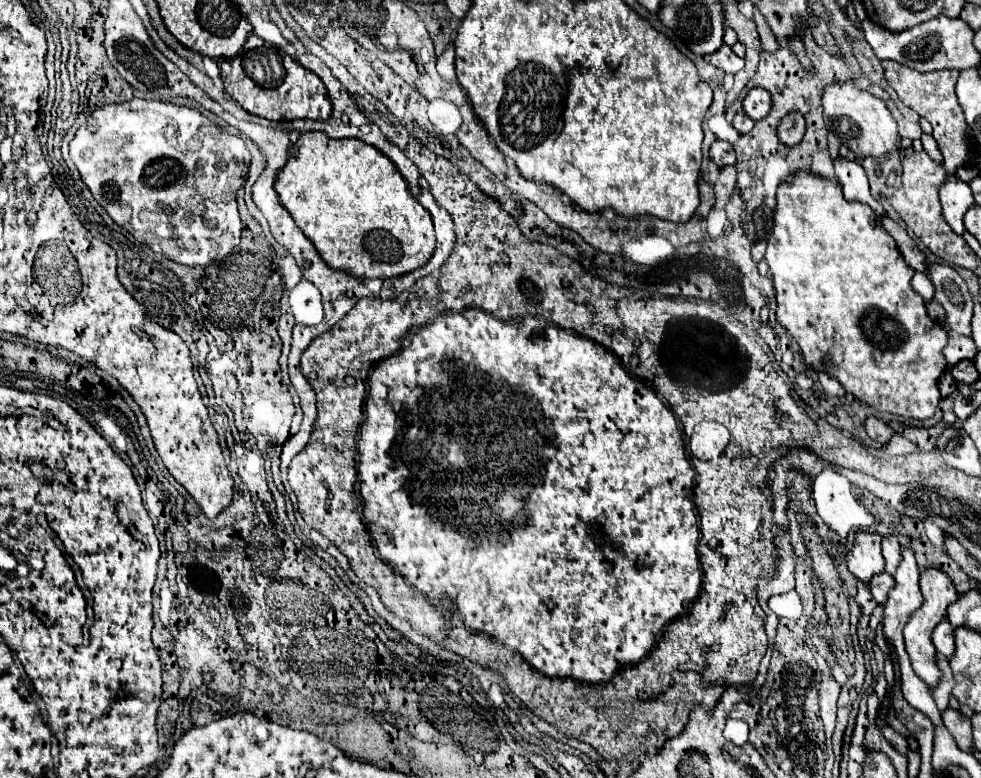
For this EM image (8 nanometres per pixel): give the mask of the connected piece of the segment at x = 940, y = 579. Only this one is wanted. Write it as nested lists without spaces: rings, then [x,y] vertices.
[[[926,569],[920,573],[920,589],[924,595],[924,603],[918,611],[912,613],[908,625],[904,627],[904,641],[906,641],[906,651],[910,655],[914,673],[928,685],[928,689],[932,691],[934,687],[938,687],[940,679],[942,679],[942,671],[936,665],[936,647],[932,645],[932,629],[946,619],[946,611],[948,607],[958,599],[958,593],[954,591],[954,585],[950,581],[950,577],[938,569]]]

